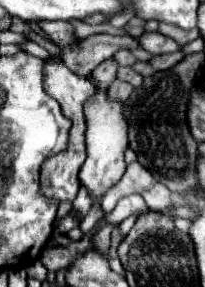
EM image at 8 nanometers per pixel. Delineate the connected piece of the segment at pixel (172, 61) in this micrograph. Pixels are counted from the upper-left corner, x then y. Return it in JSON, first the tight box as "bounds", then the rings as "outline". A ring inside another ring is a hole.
{"bounds":[150,49,184,71],"outline":[[[180,49],[180,51],[176,51],[176,53],[170,53],[170,55],[158,55],[158,57],[154,57],[150,63],[152,63],[152,67],[156,69],[156,71],[162,71],[162,69],[170,69],[170,67],[174,67],[178,61],[182,61],[184,59],[184,51]]]}

